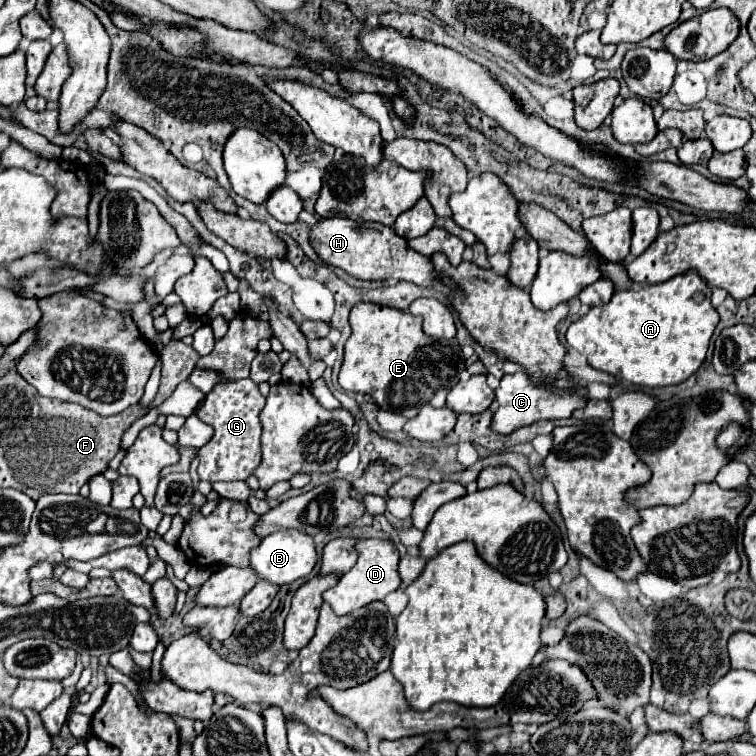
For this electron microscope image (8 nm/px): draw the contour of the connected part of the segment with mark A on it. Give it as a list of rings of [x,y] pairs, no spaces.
[[[687,272],[661,284],[639,286],[633,290],[615,292],[605,306],[591,308],[583,318],[573,322],[567,330],[567,344],[587,356],[589,366],[607,372],[615,378],[623,378],[641,386],[671,386],[687,380],[703,364],[709,340],[719,322],[717,310],[711,306],[711,288],[697,276]]]

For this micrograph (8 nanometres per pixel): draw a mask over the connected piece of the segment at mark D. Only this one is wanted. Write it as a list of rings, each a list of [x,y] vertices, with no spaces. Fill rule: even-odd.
[[[375,538],[359,540],[359,546],[355,546],[355,550],[359,550],[359,558],[357,558],[355,566],[347,574],[343,574],[333,588],[329,588],[323,594],[323,600],[329,602],[333,612],[339,616],[349,614],[361,606],[367,606],[369,602],[383,600],[389,592],[397,590],[401,584],[401,578],[397,572],[399,552],[389,540],[375,540]]]

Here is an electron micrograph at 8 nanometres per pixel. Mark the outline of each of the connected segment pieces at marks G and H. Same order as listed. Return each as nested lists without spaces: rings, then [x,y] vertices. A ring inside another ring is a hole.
[[[249,378],[239,382],[219,382],[203,400],[197,410],[197,416],[213,426],[213,438],[199,450],[201,464],[198,474],[201,480],[219,482],[219,480],[247,480],[261,462],[259,438],[261,438],[261,422],[259,412],[265,406],[265,398],[261,396],[257,384]]]
[[[331,216],[331,218],[319,218],[309,228],[311,246],[317,250],[317,256],[329,264],[345,270],[349,276],[361,278],[361,280],[407,280],[423,286],[435,286],[435,274],[431,260],[415,250],[411,250],[403,236],[395,234],[393,228],[381,224],[381,232],[369,226],[359,226],[357,222],[351,222],[351,218]]]

